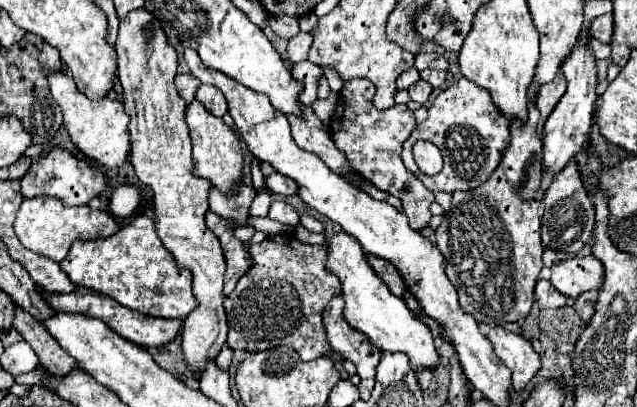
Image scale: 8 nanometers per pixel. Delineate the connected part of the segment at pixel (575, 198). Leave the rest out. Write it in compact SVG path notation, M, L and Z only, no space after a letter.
M572 158L566 168L554 176L550 188L544 192L544 216L542 216L542 244L558 250L576 254L582 246L588 244L594 230L594 206L590 202L588 190L584 186L576 158Z

